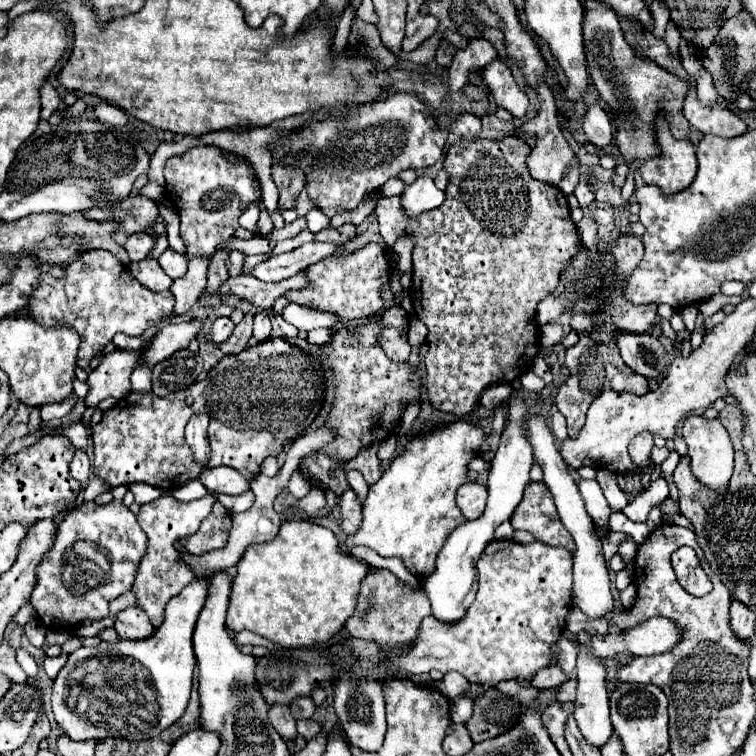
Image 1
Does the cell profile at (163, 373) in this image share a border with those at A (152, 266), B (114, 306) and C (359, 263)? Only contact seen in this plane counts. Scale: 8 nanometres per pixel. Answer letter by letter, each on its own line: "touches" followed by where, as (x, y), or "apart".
A: apart
B: apart
C: apart

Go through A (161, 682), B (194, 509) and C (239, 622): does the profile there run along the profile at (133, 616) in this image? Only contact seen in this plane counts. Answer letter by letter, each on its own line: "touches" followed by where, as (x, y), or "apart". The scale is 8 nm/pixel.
A: touches (139, 639)
B: touches (146, 615)
C: apart

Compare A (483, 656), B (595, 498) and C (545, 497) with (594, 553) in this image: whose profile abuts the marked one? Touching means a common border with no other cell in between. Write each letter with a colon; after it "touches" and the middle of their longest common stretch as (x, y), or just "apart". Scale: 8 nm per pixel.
A: touches (572, 579)
B: touches (584, 502)
C: touches (558, 515)

